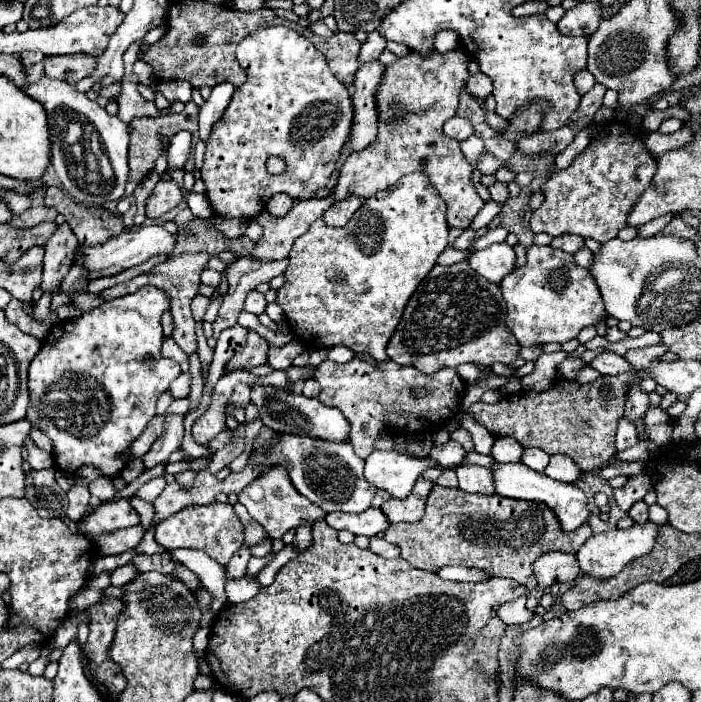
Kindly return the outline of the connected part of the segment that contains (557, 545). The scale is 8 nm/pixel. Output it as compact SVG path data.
M434 485L426 513L416 523L394 523L386 529L384 539L400 545L402 557L426 571L444 565L464 565L488 571L492 577L504 577L518 581L520 585L534 589L532 563L548 551L576 553L580 545L592 535L588 523L572 533L566 533L548 505L536 501L520 501L498 495L466 493L462 489L450 489Z

